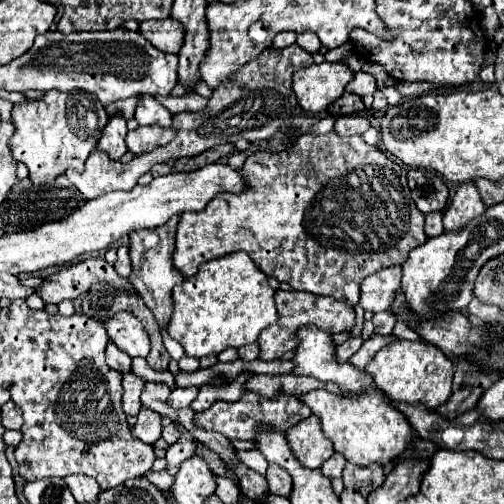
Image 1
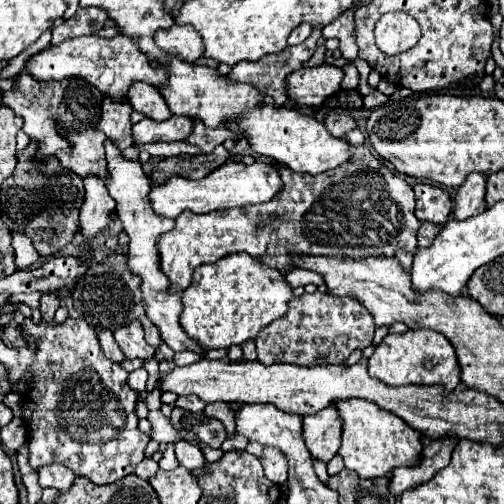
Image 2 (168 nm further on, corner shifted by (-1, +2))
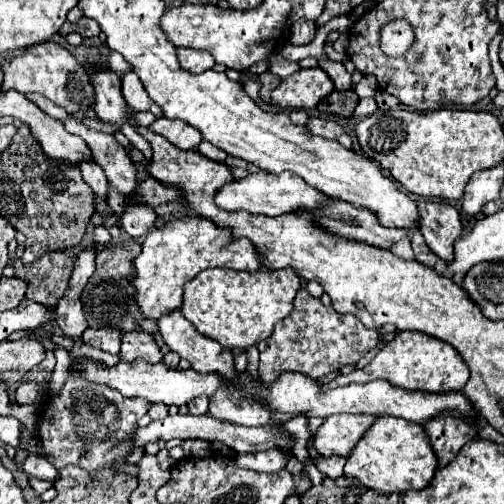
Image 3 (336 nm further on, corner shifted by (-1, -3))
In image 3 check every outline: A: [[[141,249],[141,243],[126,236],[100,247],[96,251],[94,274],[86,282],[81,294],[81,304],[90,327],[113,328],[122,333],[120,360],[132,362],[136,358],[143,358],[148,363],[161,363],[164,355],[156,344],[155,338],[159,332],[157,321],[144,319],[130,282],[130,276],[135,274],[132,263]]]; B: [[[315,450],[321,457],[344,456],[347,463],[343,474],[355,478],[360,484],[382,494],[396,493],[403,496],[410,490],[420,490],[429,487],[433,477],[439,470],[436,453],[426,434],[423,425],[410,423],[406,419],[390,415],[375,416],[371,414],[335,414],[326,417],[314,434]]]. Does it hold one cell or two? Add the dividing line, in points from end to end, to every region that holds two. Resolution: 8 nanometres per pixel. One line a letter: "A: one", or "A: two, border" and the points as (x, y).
A: two, border (122, 333), (129, 330), (144, 330), (155, 335)
B: two, border (376, 416), (371, 426), (356, 442), (347, 457)

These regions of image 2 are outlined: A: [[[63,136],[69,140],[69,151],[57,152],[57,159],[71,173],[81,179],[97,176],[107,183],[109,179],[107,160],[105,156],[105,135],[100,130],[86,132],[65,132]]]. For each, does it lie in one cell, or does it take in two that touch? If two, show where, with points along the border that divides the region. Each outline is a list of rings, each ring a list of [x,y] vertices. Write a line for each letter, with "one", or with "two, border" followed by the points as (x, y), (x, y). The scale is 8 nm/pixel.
A: one

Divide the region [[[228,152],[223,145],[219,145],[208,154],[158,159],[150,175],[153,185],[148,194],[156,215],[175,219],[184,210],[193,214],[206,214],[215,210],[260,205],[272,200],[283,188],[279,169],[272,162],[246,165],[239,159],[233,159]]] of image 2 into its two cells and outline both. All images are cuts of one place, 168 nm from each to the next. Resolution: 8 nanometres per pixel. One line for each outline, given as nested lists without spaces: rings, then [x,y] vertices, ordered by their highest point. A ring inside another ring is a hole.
[[[223,145],[215,147],[214,151],[208,154],[196,154],[191,156],[170,156],[170,158],[160,158],[153,166],[150,179],[153,185],[166,182],[172,176],[181,176],[189,180],[202,179],[212,170],[223,166],[226,162],[233,160]]]
[[[233,159],[212,170],[202,179],[189,180],[181,176],[172,176],[162,184],[152,185],[148,198],[157,216],[175,219],[184,210],[193,214],[206,214],[215,210],[260,205],[272,200],[282,188],[283,180],[279,169],[276,169],[272,162],[261,161],[246,165],[239,159]]]

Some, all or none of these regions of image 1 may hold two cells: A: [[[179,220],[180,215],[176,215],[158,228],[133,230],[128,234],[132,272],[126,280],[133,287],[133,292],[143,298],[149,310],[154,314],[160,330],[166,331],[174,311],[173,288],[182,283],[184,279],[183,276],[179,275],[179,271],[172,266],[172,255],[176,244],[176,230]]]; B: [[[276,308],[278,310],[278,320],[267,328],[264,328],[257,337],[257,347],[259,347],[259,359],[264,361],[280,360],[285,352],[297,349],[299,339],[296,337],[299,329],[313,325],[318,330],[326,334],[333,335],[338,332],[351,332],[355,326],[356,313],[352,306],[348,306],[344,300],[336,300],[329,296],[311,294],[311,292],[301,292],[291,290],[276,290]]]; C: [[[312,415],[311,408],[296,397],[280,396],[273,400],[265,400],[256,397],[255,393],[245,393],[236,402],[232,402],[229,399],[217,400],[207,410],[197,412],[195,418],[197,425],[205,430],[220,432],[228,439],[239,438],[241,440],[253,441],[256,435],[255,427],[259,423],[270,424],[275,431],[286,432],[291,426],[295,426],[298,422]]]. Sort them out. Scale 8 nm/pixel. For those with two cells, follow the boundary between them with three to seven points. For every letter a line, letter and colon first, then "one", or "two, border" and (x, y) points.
A: one
B: one
C: one

